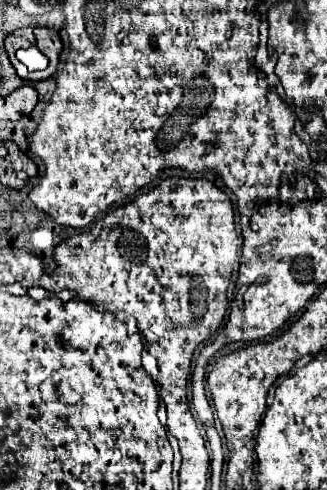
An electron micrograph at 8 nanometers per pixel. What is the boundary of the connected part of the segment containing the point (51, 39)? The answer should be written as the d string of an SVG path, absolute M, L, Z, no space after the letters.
M32 28L32 34L34 34L34 46L40 48L40 52L44 52L50 60L44 72L36 72L36 80L44 80L56 72L58 56L62 52L62 40L60 40L60 34L52 28Z

